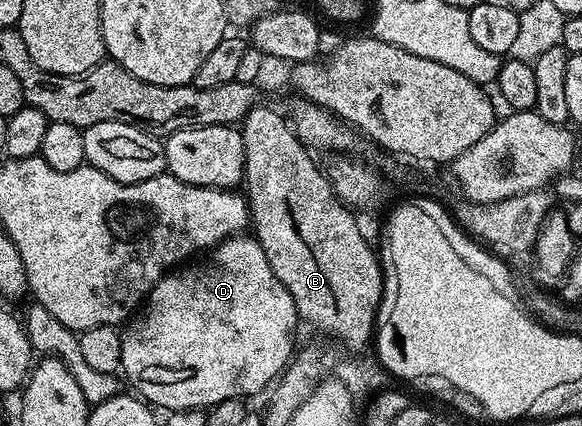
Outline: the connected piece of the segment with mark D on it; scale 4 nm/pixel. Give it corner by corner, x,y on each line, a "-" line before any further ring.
238,235
229,237
225,241
222,241
220,245
216,246
208,254
208,257
209,261
203,262
202,265
190,264
188,267
181,267
176,271
166,273
158,285
149,292
149,296
144,302
140,312
121,329
123,359
121,360
120,372
123,374
123,377
125,373
126,378
124,377
124,380
126,382
129,380
138,389
134,390
150,406
156,407
158,410
208,410
210,407
223,403
232,397
250,399
249,397
255,396
260,389
264,389
264,391
268,390
277,381
295,353
293,336
297,333
297,325
299,326
297,308
291,299
291,295
287,291
287,287
283,287
283,283
279,283
279,279
275,279
275,271
271,271
271,263
267,263
267,255
263,255
263,247
257,241
256,236

